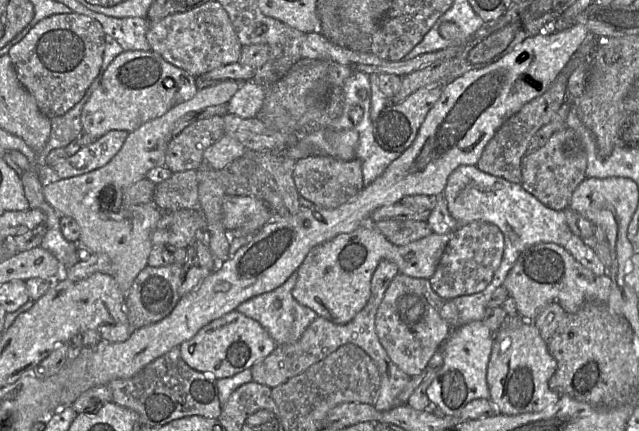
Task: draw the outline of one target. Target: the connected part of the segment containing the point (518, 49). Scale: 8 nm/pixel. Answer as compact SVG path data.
M573 23L570 27L554 33L540 32L523 40L511 52L491 65L466 72L449 83L443 84L439 100L426 115L413 143L397 159L392 161L371 184L336 208L304 206L295 215L274 217L261 227L249 242L241 246L232 257L217 264L217 268L194 290L181 297L170 314L162 320L134 330L130 337L123 342L108 343L102 341L98 344L93 351L91 361L85 368L84 375L78 380L67 379L60 389L42 400L42 405L45 405L50 413L57 412L63 407L71 406L83 392L92 387L107 385L114 379L132 377L156 358L191 339L209 322L235 310L242 302L280 286L293 272L297 271L313 247L331 240L339 234L352 232L358 227L370 223L369 217L377 208L397 203L407 195L432 197L442 195L449 175L461 165L476 165L486 144L492 139L496 131L526 103L539 97L547 90L589 35L591 34L587 28L579 23Z

